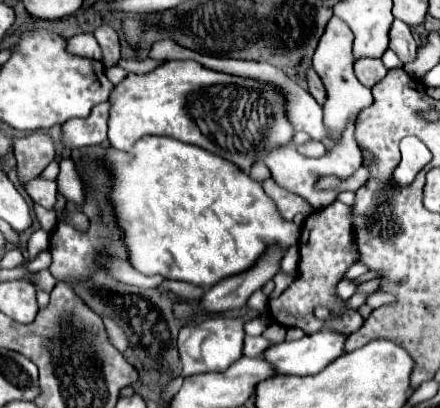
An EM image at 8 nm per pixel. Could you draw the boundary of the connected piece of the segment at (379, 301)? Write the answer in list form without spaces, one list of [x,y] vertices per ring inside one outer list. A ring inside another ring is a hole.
[[[376,292],[372,295],[370,295],[367,300],[366,304],[372,309],[377,309],[382,305],[391,304],[395,301],[395,298],[386,293]]]

